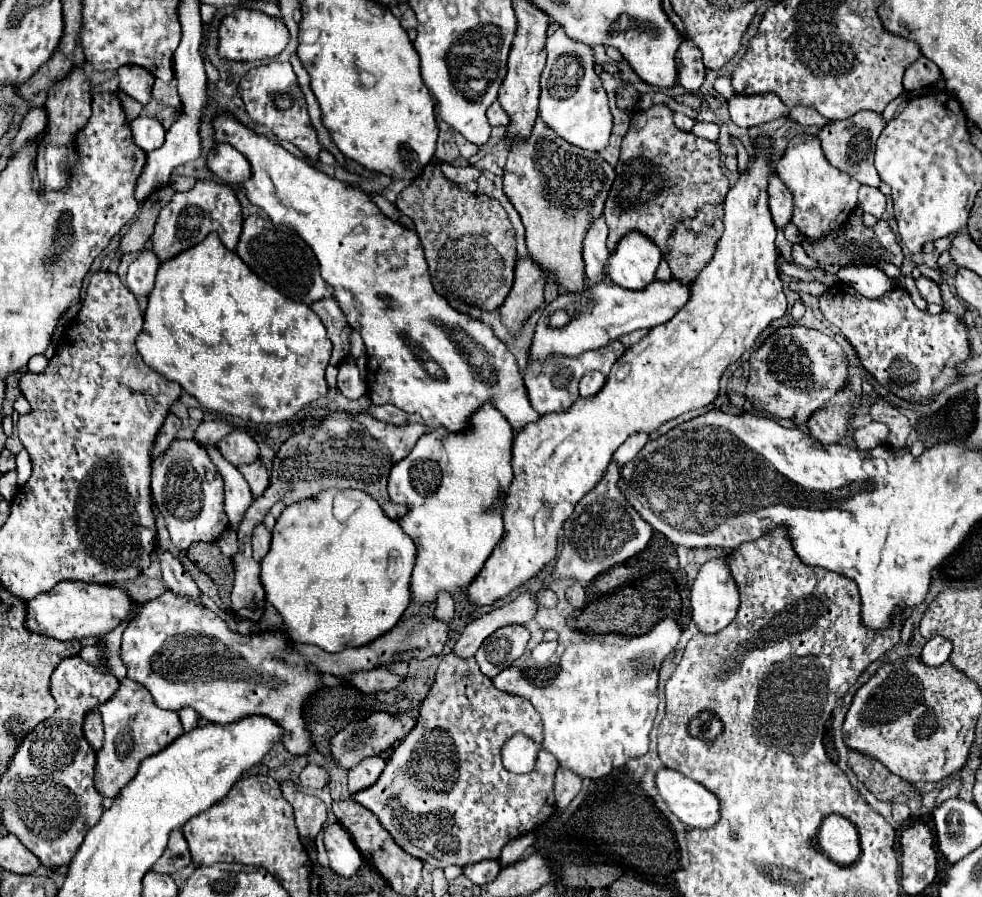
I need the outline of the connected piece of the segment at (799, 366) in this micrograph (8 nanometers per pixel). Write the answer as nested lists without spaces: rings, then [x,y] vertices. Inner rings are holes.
[[[785,326],[775,330],[759,350],[749,358],[751,374],[747,382],[747,400],[765,416],[793,420],[801,426],[809,416],[829,402],[829,398],[847,380],[847,356],[843,348],[827,334],[803,326]]]

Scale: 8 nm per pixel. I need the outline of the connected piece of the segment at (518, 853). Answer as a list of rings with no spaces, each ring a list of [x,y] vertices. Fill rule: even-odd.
[[[533,832],[517,838],[515,842],[509,842],[509,844],[503,848],[503,852],[501,852],[499,864],[501,864],[501,866],[507,866],[507,864],[513,864],[513,862],[521,860],[521,858],[523,858],[523,852],[525,852],[533,842],[535,842],[535,834],[533,834]]]

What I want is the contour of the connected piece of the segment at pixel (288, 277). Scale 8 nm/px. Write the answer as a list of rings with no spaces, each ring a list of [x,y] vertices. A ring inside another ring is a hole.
[[[251,214],[245,218],[243,232],[235,252],[257,276],[261,276],[261,280],[265,280],[267,284],[271,284],[291,300],[311,306],[313,302],[333,296],[333,288],[321,278],[319,262],[313,250],[305,244],[305,240],[287,226],[273,224],[263,214]]]

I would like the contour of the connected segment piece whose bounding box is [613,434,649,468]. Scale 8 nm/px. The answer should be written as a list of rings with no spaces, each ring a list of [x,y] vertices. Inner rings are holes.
[[[633,434],[631,438],[627,438],[627,442],[623,442],[619,448],[617,448],[617,452],[613,454],[613,460],[615,460],[615,464],[621,468],[621,466],[625,466],[627,462],[631,462],[631,460],[635,460],[635,456],[639,454],[639,450],[647,444],[647,434]]]

